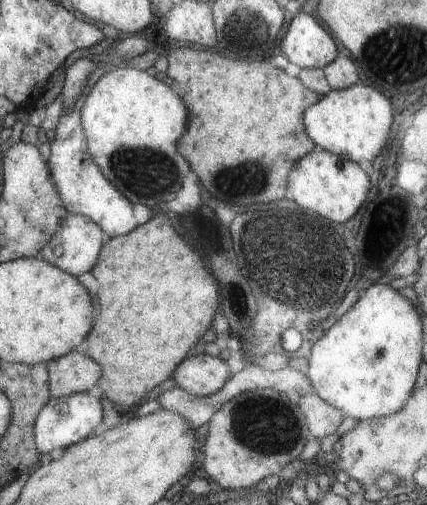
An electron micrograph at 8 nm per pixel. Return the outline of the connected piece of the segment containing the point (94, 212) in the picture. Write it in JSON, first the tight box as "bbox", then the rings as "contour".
{"bbox":[47,93,137,237],"contour":[[[86,93],[74,101],[72,109],[62,109],[55,127],[54,139],[49,142],[50,155],[47,158],[50,177],[54,181],[54,189],[62,199],[62,207],[68,213],[80,214],[91,219],[103,231],[105,237],[116,237],[132,231],[137,224],[132,215],[133,204],[102,175],[87,150],[87,143],[80,125],[80,109],[86,99]]]}

